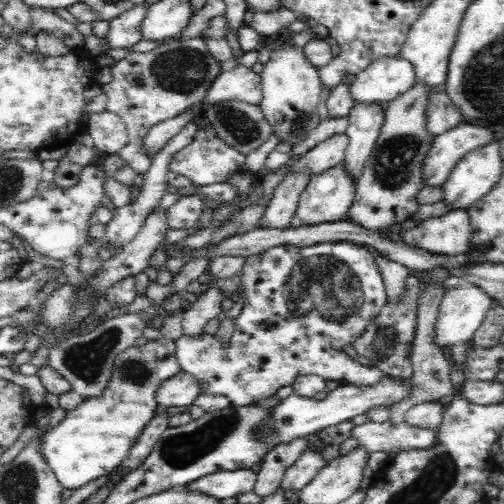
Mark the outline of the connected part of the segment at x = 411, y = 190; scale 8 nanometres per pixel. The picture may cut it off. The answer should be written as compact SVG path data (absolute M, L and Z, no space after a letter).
M415 82L410 90L388 102L378 138L356 183L354 202L346 214L359 226L374 231L398 229L420 208L417 192L425 188L422 169L434 138L425 129L425 108L429 105L430 93L434 93L431 90L432 86Z

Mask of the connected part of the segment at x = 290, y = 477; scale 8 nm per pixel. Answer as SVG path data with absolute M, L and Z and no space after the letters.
M311 448L304 451L296 462L285 470L284 478L279 485L280 489L290 495L291 492L304 488L312 481L312 478L316 478L318 471L328 464L323 461L320 453Z

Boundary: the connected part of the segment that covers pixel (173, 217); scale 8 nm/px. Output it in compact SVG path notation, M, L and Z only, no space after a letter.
M186 195L178 202L172 204L166 212L166 225L168 229L186 229L191 231L204 210L204 202L201 196Z

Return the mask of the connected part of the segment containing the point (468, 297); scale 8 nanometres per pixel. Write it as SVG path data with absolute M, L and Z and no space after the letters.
M461 282L459 286L444 293L436 319L436 347L442 350L453 345L466 344L484 322L486 313L494 301L476 285Z

